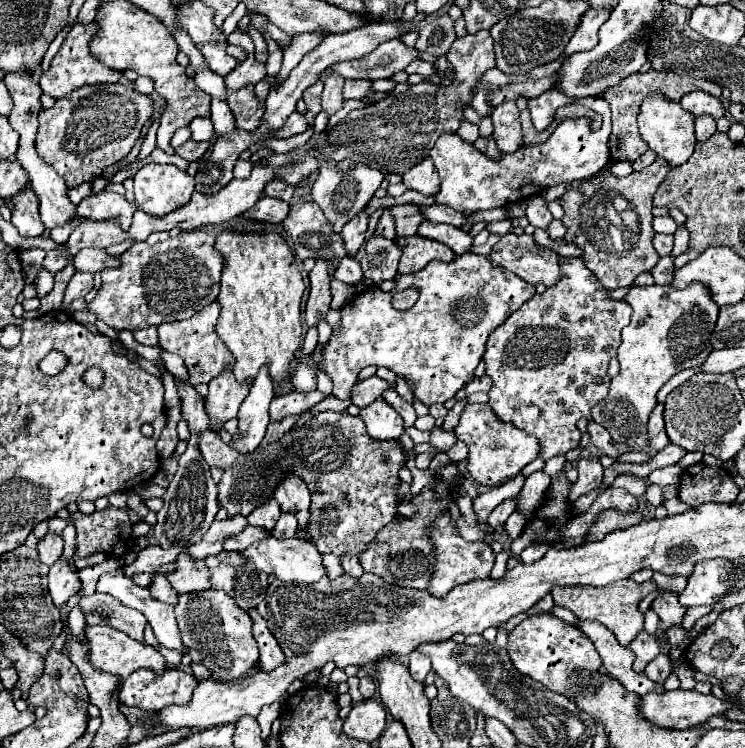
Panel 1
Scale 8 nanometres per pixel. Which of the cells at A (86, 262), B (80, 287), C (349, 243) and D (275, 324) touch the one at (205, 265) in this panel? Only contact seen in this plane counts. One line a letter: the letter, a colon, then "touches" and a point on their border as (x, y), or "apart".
A: touches (114, 267)
B: touches (74, 299)
C: apart
D: touches (222, 268)

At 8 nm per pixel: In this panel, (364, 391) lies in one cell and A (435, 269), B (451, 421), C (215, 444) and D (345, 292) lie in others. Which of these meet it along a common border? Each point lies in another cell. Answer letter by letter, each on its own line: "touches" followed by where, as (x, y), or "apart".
A: touches (352, 387)
B: apart
C: apart
D: apart

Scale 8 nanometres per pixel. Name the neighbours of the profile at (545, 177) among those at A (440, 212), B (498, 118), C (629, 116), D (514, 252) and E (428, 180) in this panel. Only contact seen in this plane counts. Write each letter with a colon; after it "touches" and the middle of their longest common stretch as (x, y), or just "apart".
A: touches (450, 207)
B: touches (514, 152)
C: touches (611, 124)
D: apart
E: touches (437, 174)

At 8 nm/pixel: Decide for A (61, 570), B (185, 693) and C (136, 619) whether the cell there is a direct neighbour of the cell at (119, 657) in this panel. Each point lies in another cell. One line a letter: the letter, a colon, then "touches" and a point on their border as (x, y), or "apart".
A: apart
B: touches (145, 668)
C: touches (124, 633)

